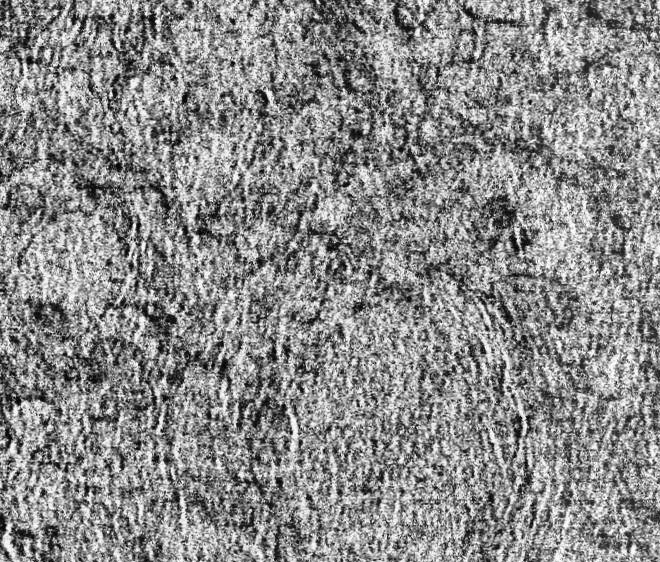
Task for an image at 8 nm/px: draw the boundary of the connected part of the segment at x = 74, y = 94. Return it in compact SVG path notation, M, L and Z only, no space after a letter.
M84 68L62 70L56 82L42 94L42 106L48 116L64 126L72 126L86 110L90 98L90 78Z

